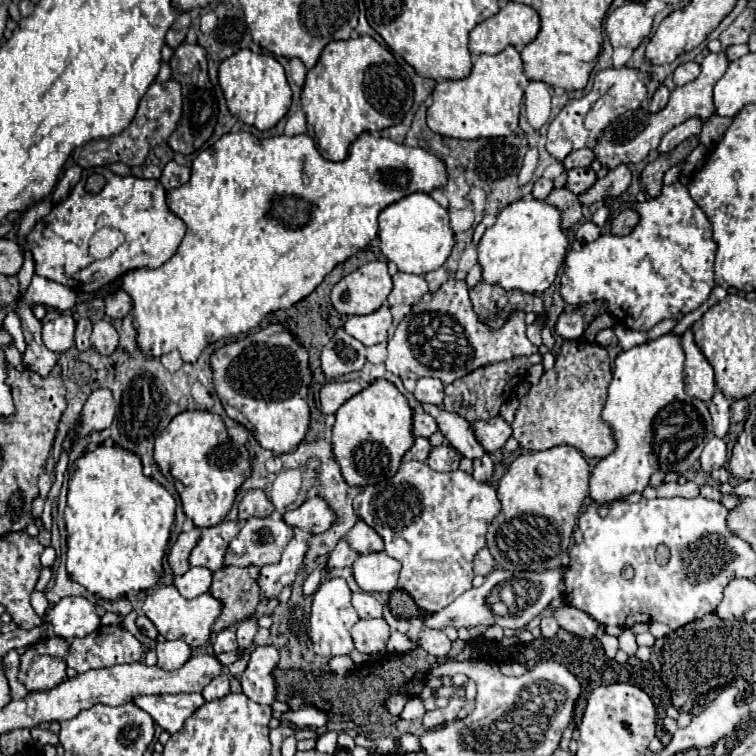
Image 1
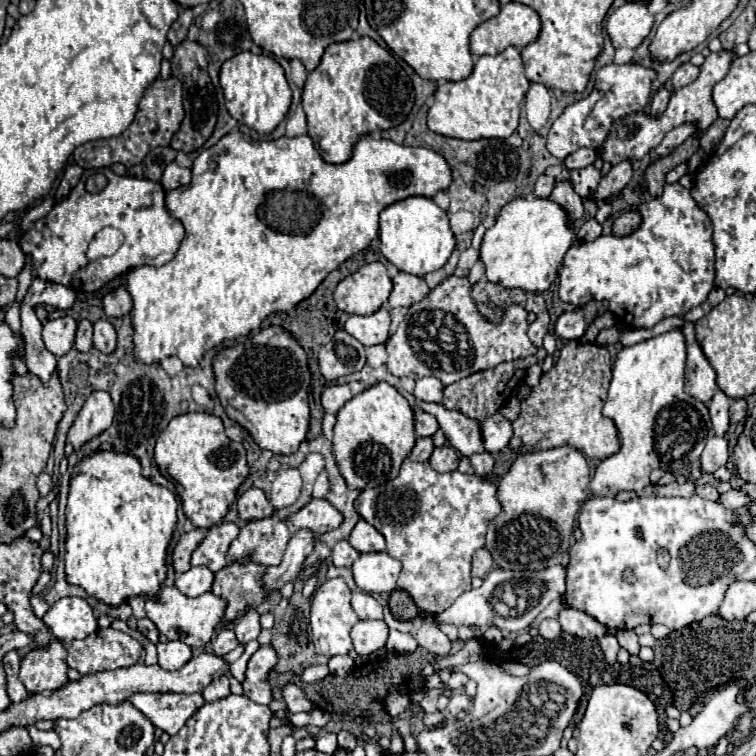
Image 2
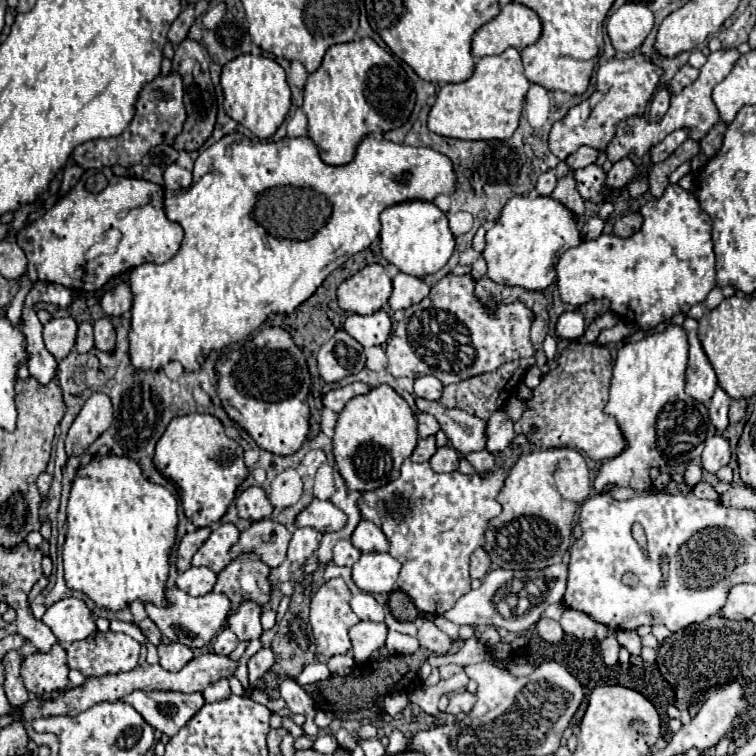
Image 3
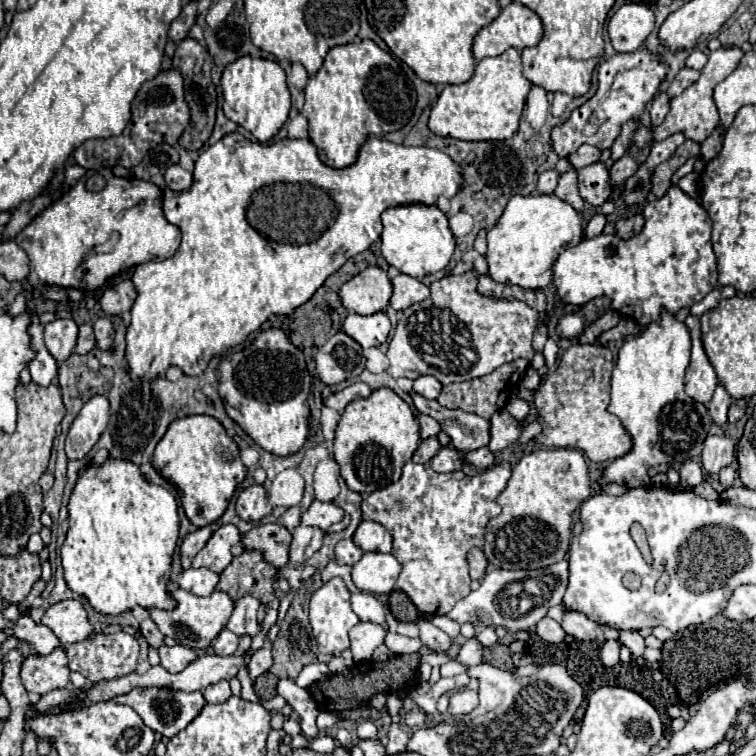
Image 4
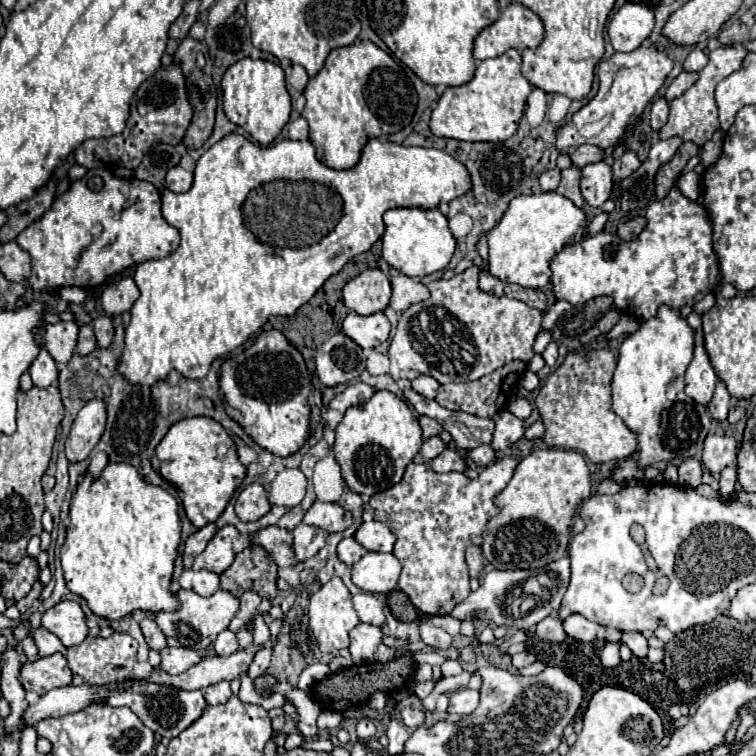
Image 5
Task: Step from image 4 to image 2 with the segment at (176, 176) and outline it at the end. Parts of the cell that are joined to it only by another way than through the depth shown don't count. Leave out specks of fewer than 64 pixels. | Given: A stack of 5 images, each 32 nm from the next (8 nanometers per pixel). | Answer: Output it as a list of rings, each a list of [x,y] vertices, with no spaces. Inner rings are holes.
[[[176,162],[168,164],[166,170],[164,170],[164,176],[162,176],[162,186],[166,190],[176,190],[180,186],[188,186],[190,184],[190,178],[192,178],[192,172],[188,168],[182,168],[178,166]]]

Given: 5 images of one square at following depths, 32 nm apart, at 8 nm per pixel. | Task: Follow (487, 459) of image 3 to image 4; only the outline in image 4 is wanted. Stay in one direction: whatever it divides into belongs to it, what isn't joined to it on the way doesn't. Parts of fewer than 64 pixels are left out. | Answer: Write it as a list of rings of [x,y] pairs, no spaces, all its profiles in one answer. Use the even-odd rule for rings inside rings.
[[[488,446],[468,452],[468,454],[466,454],[466,460],[468,460],[468,462],[472,462],[480,472],[482,472],[482,470],[486,470],[486,468],[490,468],[490,466],[494,466],[494,454],[490,452],[490,448],[488,448]]]

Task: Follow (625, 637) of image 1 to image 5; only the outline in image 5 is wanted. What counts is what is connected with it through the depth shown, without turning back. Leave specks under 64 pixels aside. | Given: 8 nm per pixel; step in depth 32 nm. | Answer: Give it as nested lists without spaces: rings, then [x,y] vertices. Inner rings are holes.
[[[624,634],[622,636],[622,642],[632,650],[632,654],[636,658],[646,658],[648,654],[648,640],[642,636],[642,634]]]

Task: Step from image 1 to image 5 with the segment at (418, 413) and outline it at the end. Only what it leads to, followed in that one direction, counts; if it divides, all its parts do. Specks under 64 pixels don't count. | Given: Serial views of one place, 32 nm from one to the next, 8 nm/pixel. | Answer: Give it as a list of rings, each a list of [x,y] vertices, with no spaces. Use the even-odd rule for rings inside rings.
[[[420,416],[420,426],[422,426],[422,434],[424,434],[424,438],[438,436],[438,434],[444,430],[434,418],[428,418],[428,416]]]

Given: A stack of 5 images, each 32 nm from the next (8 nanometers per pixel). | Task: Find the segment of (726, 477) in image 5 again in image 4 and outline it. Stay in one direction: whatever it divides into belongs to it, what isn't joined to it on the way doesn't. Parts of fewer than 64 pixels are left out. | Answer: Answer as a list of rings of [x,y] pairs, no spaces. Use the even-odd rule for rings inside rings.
[[[726,466],[726,468],[722,468],[718,476],[720,476],[720,484],[724,486],[724,490],[730,490],[730,488],[734,486],[736,472],[734,472],[734,468],[732,468],[732,466]]]

